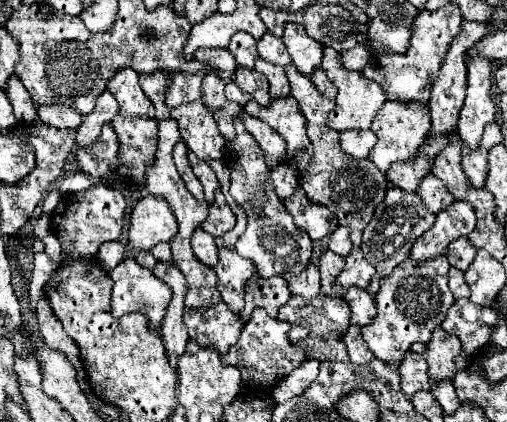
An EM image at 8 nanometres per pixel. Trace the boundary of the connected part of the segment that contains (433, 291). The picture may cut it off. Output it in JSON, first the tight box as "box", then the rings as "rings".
{"box":[362,256,454,368],"rings":[[[434,256],[432,260],[412,260],[406,258],[400,266],[392,270],[390,276],[380,280],[380,290],[376,294],[376,318],[362,328],[362,338],[378,360],[388,366],[398,368],[404,352],[412,342],[428,342],[432,330],[440,326],[446,318],[448,308],[454,304],[454,296],[448,288],[448,258]]]}

